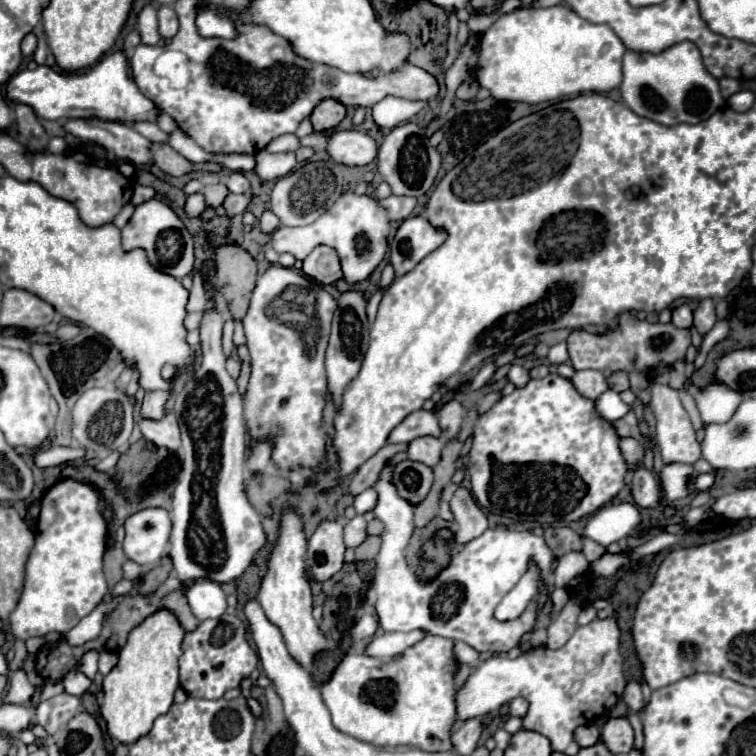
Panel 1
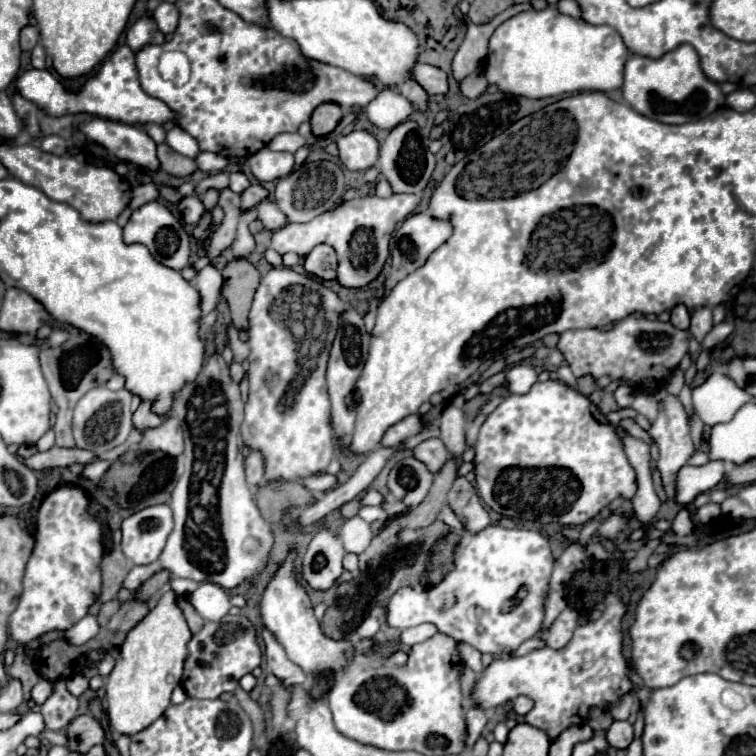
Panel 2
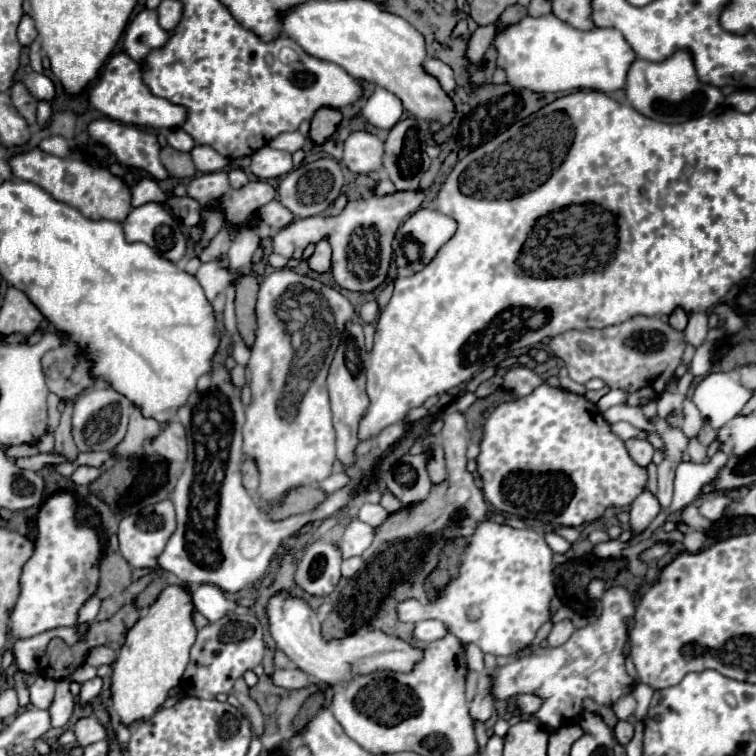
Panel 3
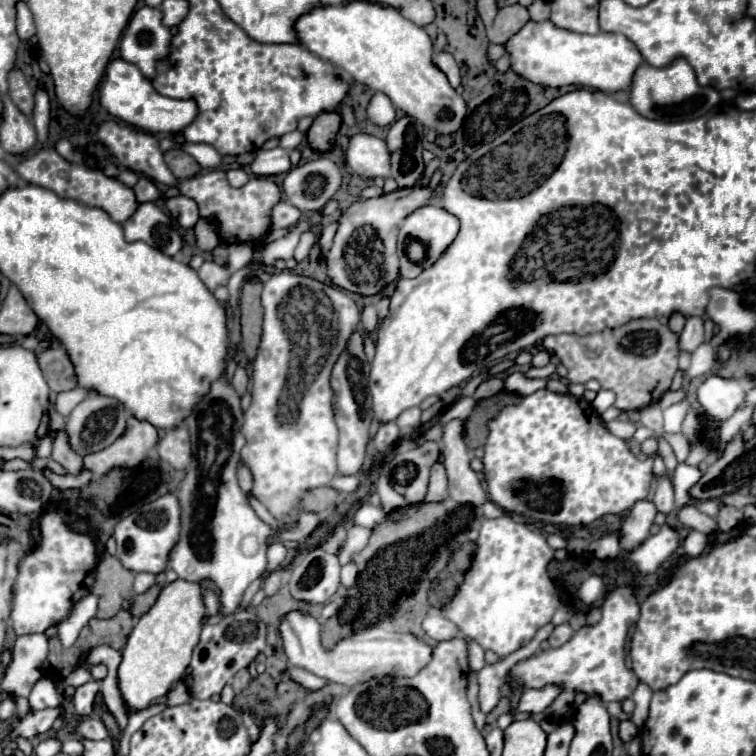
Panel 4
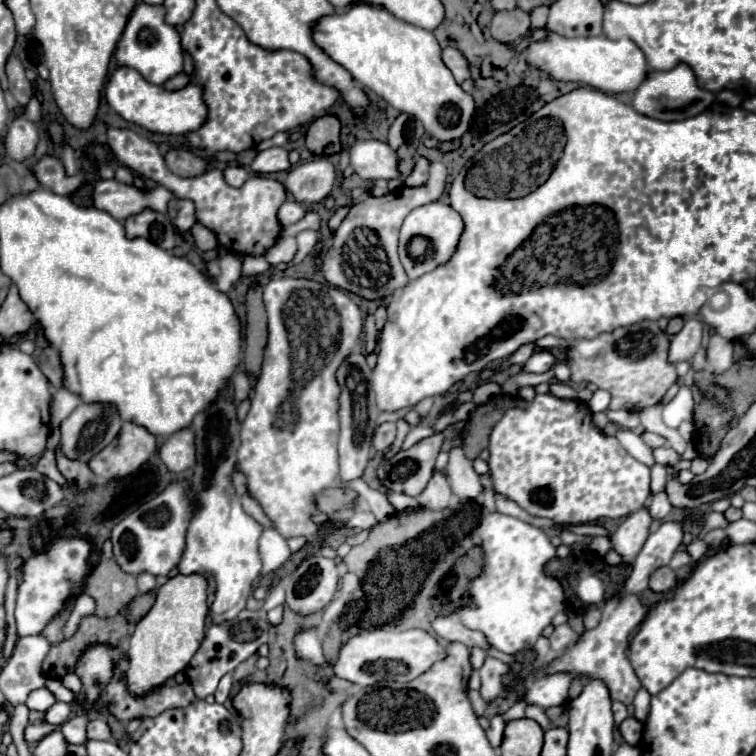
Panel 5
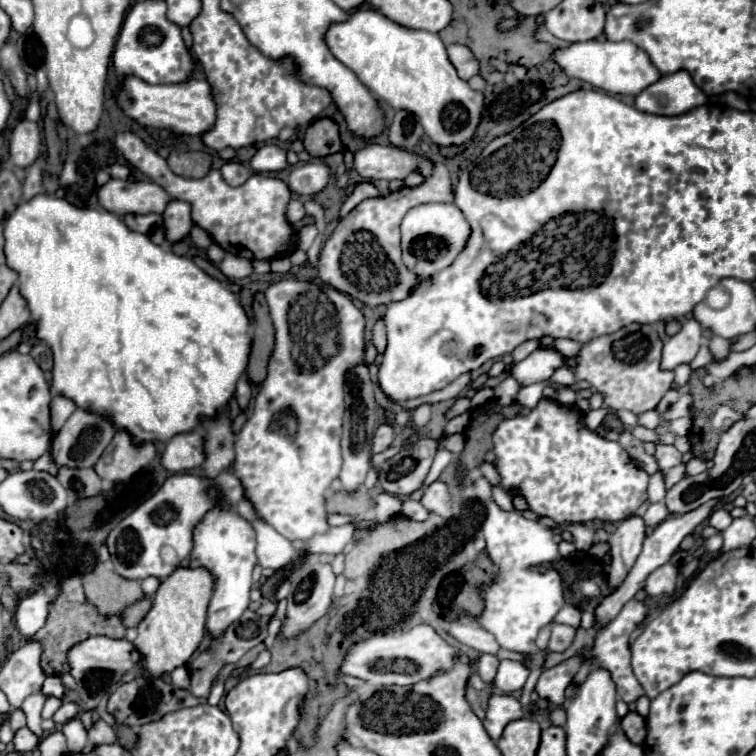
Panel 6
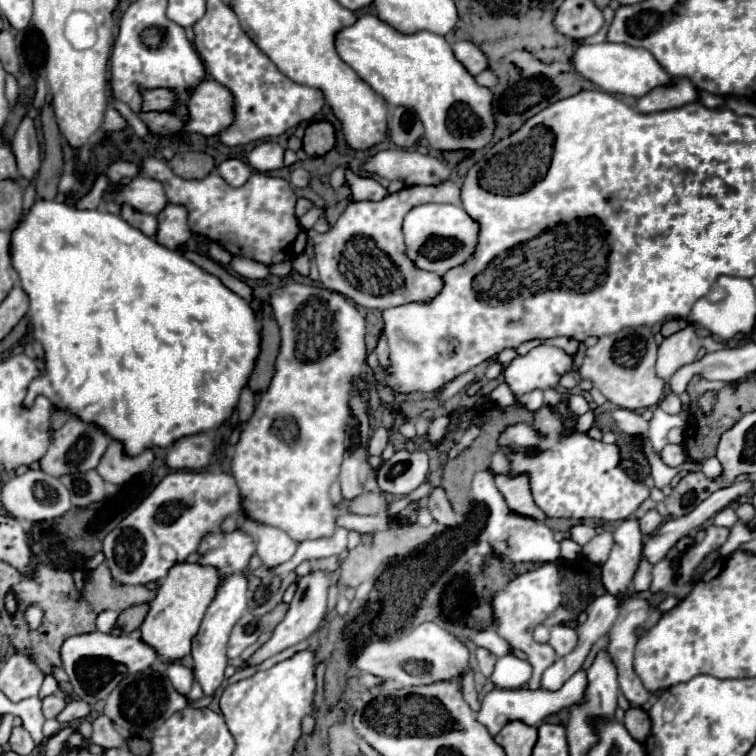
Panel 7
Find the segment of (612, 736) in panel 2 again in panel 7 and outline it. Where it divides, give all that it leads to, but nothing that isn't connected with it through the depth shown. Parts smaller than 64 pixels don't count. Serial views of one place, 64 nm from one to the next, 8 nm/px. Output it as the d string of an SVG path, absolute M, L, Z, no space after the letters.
M630 708L630 710L626 710L624 726L626 726L628 732L632 734L632 738L642 744L642 742L646 740L646 736L650 734L652 722L650 722L646 710L642 710L642 708Z

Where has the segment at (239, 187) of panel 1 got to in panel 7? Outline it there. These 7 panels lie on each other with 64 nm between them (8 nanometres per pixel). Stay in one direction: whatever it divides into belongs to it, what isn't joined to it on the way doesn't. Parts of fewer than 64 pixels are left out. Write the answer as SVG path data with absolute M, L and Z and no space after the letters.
M228 158L226 162L222 162L222 164L216 168L216 172L218 172L230 186L242 186L242 184L250 178L252 168L250 168L246 162L238 160L238 158Z

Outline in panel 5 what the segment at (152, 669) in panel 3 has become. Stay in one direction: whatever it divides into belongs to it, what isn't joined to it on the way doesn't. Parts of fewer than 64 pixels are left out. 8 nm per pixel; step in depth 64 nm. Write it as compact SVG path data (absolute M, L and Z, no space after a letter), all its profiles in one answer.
M176 574L156 590L156 604L136 624L128 644L126 684L132 694L144 696L152 688L164 684L182 672L200 648L208 616L208 580L202 574Z

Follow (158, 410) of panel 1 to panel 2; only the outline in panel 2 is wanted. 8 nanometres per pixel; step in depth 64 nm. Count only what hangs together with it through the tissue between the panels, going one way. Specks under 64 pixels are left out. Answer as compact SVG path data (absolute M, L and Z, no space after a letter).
M142 402L138 406L138 410L132 414L132 424L138 432L144 432L148 426L160 426L164 422L162 416L156 416L152 410L150 410L150 404L148 402Z

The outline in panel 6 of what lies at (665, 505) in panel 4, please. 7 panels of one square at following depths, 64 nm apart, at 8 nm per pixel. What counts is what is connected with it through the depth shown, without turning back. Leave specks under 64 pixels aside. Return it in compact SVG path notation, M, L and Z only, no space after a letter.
M656 502L656 504L650 504L650 506L648 506L648 510L646 510L646 514L644 514L642 518L644 518L644 524L646 524L648 528L654 528L654 526L658 526L662 520L668 518L668 510L666 510L666 506L664 506L662 502Z

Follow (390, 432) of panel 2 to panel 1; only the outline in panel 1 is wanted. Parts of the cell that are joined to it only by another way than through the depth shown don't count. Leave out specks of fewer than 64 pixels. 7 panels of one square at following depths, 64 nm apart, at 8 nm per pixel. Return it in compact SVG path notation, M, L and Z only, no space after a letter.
M416 410L410 416L404 418L404 422L400 422L400 426L396 426L396 430L392 430L392 434L388 436L388 442L396 444L396 442L412 442L414 438L420 436L434 436L434 432L440 432L440 426L436 422L434 412L426 412L426 410Z

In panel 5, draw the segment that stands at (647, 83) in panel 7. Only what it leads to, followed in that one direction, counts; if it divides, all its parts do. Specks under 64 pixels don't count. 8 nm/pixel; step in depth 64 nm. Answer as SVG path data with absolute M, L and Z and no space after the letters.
M550 32L550 40L528 46L528 64L550 74L554 80L582 82L608 94L634 92L648 76L646 56L630 38L620 40L608 40L606 36L562 38Z

